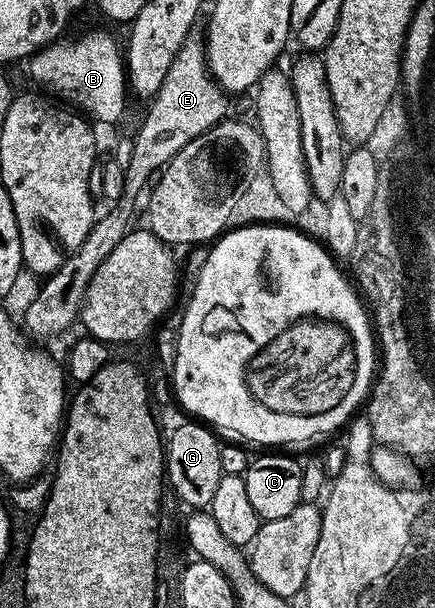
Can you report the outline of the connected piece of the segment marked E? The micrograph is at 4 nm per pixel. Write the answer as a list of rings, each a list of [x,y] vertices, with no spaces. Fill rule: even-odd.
[[[197,36],[186,38],[180,52],[176,52],[172,60],[172,68],[168,68],[168,76],[164,76],[164,84],[160,84],[149,101],[150,108],[137,134],[133,135],[132,158],[126,171],[127,185],[133,189],[140,187],[142,180],[161,171],[196,136],[223,121],[228,114],[226,98],[228,99],[227,91],[215,82],[206,66],[205,41]]]

